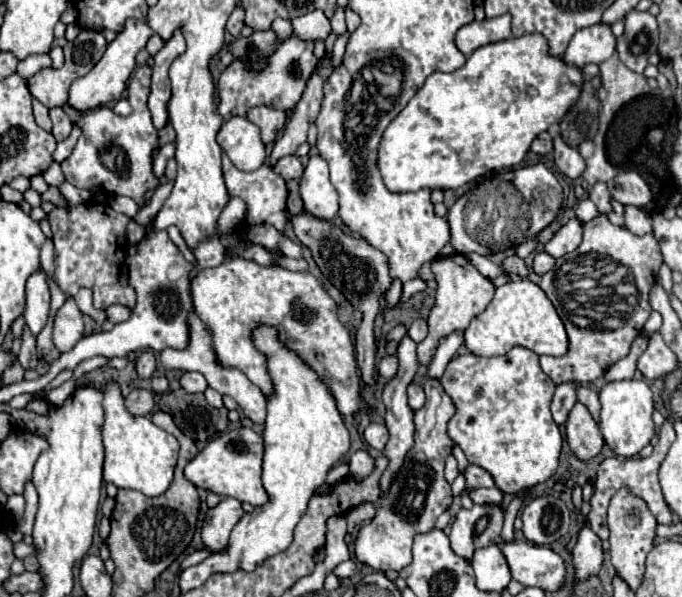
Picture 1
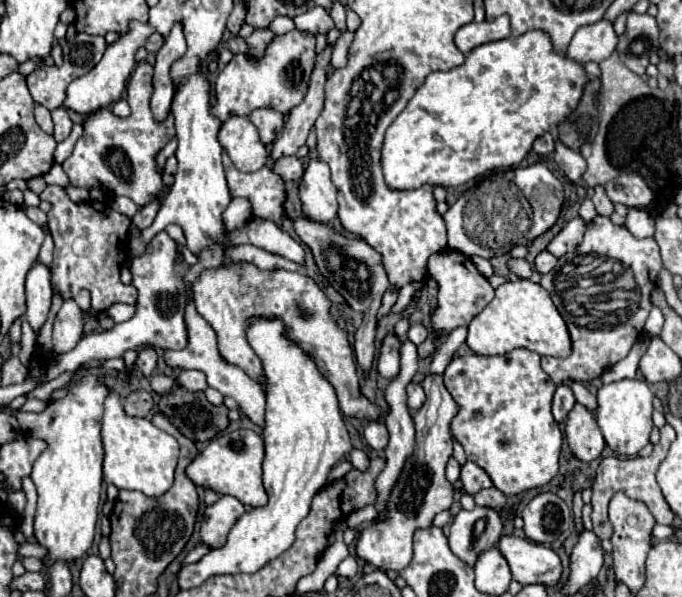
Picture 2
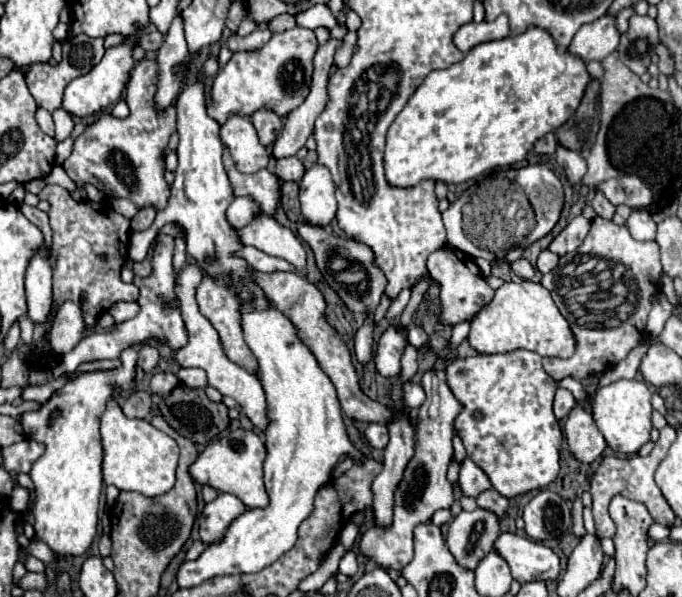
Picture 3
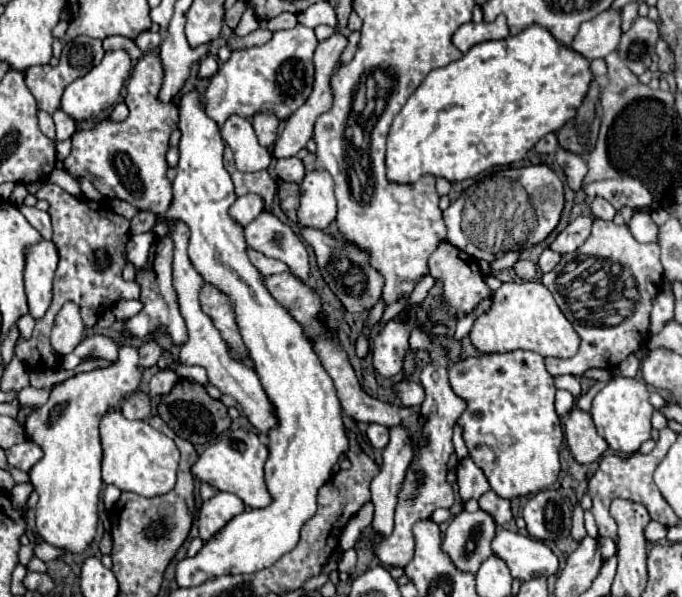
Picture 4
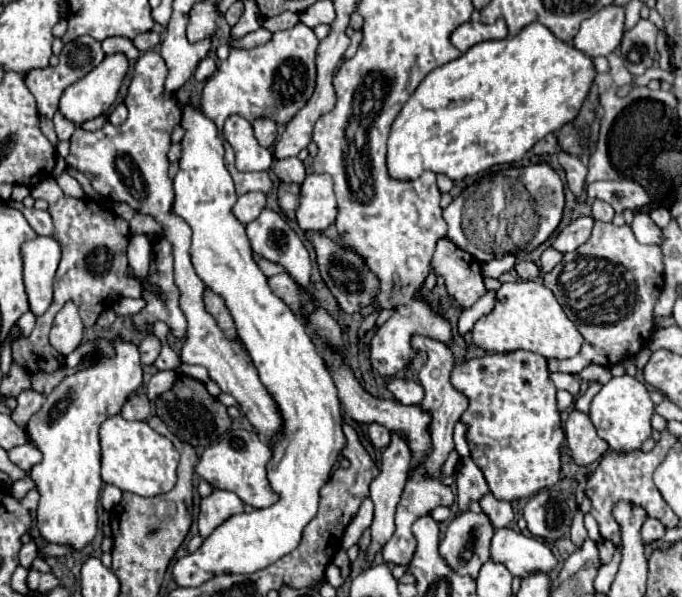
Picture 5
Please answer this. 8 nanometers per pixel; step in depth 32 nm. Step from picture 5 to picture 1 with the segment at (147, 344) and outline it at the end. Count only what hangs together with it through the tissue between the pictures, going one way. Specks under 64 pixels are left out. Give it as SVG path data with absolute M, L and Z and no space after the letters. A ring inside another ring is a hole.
M144 350L138 358L136 358L136 370L140 378L150 378L156 370L156 356L152 350Z

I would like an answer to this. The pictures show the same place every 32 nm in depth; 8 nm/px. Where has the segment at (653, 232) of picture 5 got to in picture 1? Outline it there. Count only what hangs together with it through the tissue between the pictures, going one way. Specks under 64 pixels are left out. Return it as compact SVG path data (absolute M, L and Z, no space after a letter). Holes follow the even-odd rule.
M626 206L624 218L626 218L626 228L628 228L632 234L636 234L636 236L652 234L652 218L650 218L642 208Z

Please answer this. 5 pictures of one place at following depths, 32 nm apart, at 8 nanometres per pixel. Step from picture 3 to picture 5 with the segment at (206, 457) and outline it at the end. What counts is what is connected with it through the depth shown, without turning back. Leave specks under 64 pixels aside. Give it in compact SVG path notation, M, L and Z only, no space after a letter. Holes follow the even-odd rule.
M232 430L218 444L208 446L204 450L196 466L196 472L214 488L232 490L234 494L240 496L244 504L250 504L254 508L268 508L278 500L278 494L272 490L266 476L266 464L270 462L270 458L272 458L272 448L264 440L260 440L256 432Z

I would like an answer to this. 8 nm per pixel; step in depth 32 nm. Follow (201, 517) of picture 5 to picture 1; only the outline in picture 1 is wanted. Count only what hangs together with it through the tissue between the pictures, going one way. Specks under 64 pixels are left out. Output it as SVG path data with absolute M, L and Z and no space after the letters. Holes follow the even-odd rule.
M222 498L214 508L208 508L204 526L202 526L202 540L210 550L222 550L228 544L230 530L242 518L244 510L236 498Z

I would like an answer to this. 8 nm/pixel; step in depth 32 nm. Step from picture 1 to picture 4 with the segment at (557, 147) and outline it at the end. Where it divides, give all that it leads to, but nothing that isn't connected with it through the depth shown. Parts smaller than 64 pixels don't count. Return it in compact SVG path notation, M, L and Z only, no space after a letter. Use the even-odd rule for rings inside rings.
M558 150L556 160L558 160L558 164L564 168L564 172L566 172L568 186L570 186L574 192L580 192L580 190L582 190L582 184L584 184L584 176L586 176L586 172L588 172L584 160L582 160L578 154L572 154L572 152L566 152L566 150Z

